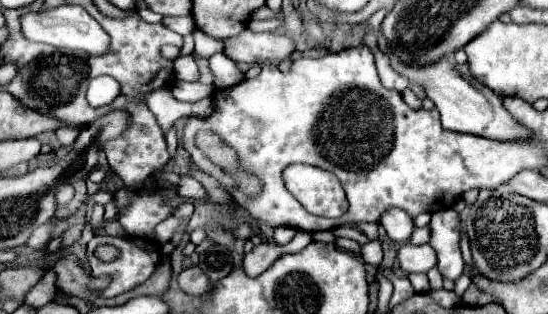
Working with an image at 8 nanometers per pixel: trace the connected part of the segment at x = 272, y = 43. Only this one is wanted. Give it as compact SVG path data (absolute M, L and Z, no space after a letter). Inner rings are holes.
M245 29L241 35L231 37L225 43L223 53L237 63L265 63L283 61L293 55L295 41L279 33L253 33Z

